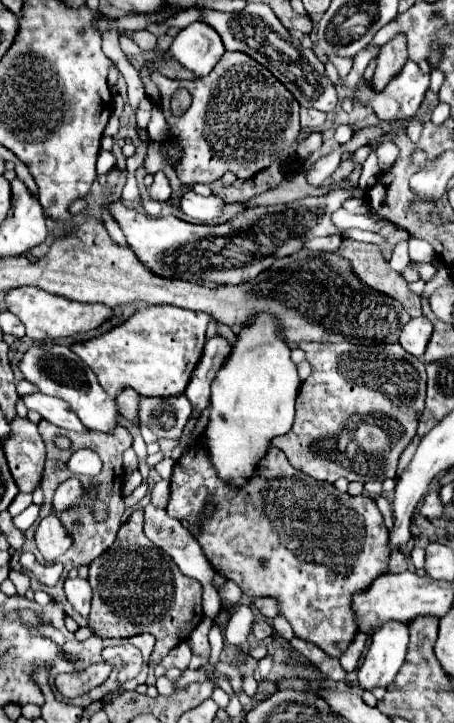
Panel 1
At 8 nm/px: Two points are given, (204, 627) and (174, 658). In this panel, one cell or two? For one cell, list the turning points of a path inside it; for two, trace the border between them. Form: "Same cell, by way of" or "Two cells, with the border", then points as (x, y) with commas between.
Two cells, with the border (187, 641), (192, 650), (191, 661), (188, 668)

